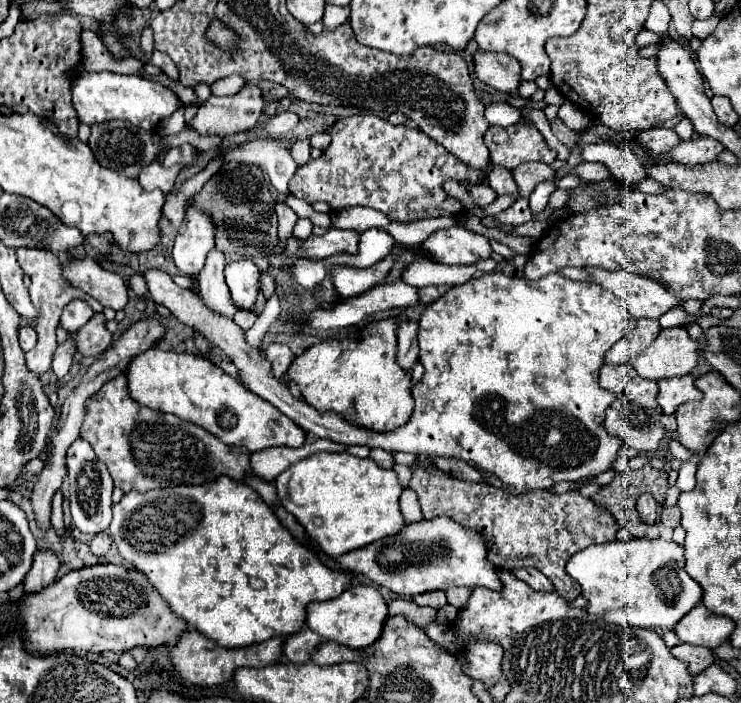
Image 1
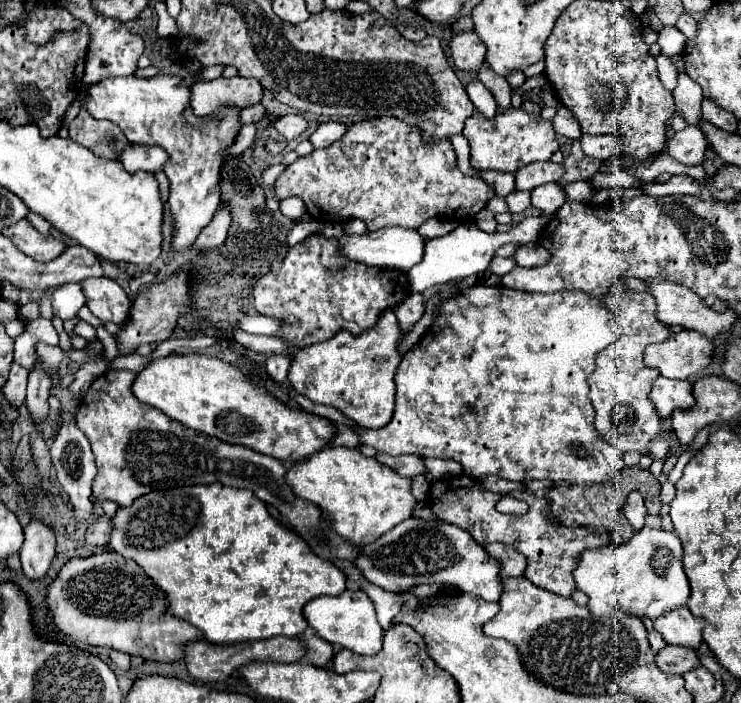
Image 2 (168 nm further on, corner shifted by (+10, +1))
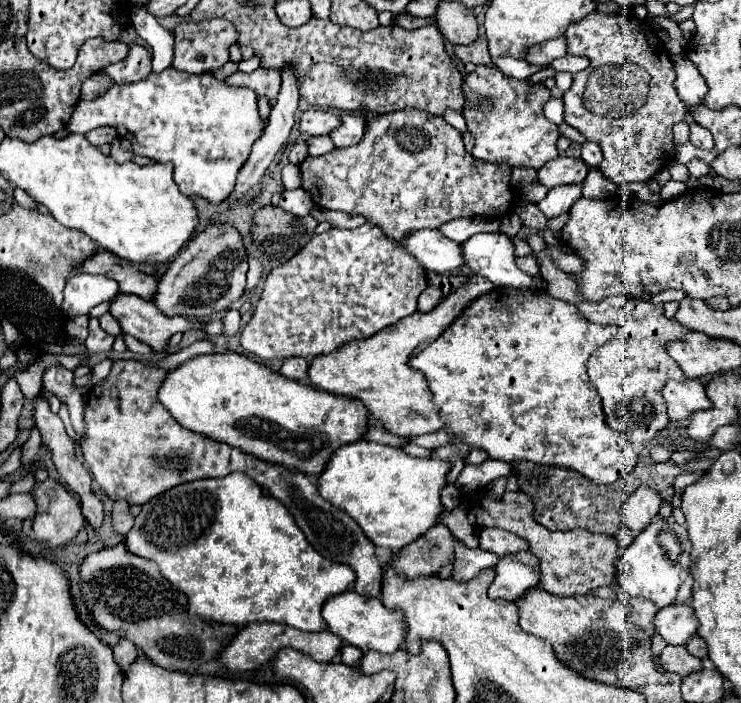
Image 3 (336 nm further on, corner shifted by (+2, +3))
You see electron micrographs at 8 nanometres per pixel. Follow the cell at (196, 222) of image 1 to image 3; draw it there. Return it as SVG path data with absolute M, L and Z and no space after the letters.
M166 68L164 72L150 74L146 80L136 84L118 86L114 84L106 94L96 100L80 100L68 124L70 132L86 134L100 126L112 126L118 130L120 138L128 138L134 154L146 156L154 162L172 162L174 164L174 180L184 194L202 196L214 204L226 200L234 186L236 176L244 162L250 156L252 144L262 136L266 122L258 114L258 96L256 92L240 86L228 86L226 82L216 80L212 74L208 76L188 76L186 72L176 72L174 68Z

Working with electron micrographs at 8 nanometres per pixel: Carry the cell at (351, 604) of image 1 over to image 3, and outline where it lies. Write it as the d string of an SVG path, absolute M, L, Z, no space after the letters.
M352 590L330 598L322 608L322 616L330 632L340 636L344 642L360 648L362 652L376 650L382 654L392 654L400 648L408 632L408 622L404 620L404 614L398 608L386 608L378 598L368 600Z

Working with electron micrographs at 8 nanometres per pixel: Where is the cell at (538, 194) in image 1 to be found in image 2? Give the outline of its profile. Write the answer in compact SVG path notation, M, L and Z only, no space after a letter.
M560 184L536 186L530 194L532 194L532 206L540 208L542 214L552 214L554 216L558 212L558 208L566 202Z

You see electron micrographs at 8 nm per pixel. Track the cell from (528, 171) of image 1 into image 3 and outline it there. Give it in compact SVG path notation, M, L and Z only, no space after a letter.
M558 156L552 160L552 166L542 166L538 170L538 182L546 188L564 186L564 184L582 184L588 174L588 166L582 160L570 156Z

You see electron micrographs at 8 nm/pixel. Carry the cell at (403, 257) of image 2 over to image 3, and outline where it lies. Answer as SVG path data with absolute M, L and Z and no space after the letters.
M420 230L404 238L404 248L420 260L420 264L430 272L452 272L464 266L462 246L446 238L440 230Z

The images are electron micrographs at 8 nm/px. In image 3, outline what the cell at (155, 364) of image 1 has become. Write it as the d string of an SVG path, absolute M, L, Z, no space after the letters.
M226 350L222 354L204 354L184 362L182 366L166 374L164 386L160 386L158 396L160 402L166 404L166 408L172 412L176 422L184 428L204 434L206 438L212 438L216 442L230 444L232 448L238 448L260 460L282 464L288 470L294 468L298 472L304 472L306 476L318 476L320 472L324 472L326 462L340 446L362 440L368 430L368 408L360 400L334 396L314 386L300 384L298 380L290 380L270 370L268 366L232 350Z

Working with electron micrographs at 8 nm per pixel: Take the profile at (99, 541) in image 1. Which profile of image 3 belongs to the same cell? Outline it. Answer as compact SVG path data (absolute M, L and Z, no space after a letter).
M116 500L112 510L112 528L116 534L126 536L134 526L134 516L130 512L130 504L126 500Z

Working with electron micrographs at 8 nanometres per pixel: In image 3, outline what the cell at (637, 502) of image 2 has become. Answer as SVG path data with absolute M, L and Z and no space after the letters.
M640 486L634 494L628 496L628 500L622 506L624 526L628 526L634 534L642 532L658 514L660 504L662 504L662 498L656 490Z

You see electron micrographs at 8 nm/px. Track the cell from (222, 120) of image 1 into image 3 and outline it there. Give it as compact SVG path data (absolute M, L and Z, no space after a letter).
M258 68L254 72L250 72L250 74L236 72L236 74L226 78L226 84L230 84L230 86L246 86L246 88L258 92L258 96L276 98L278 90L280 90L280 72L276 68Z

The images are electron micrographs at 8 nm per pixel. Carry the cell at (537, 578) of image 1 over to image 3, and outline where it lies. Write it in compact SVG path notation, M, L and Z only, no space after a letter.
M482 528L480 548L496 552L498 556L506 556L506 554L514 554L520 550L528 550L528 544L526 540L520 540L518 536L512 536L510 532L504 532L500 528Z

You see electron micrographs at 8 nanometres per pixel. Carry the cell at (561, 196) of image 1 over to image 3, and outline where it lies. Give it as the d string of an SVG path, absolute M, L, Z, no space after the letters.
M590 170L584 184L582 184L582 196L592 200L608 200L616 192L616 184L608 180L600 170Z

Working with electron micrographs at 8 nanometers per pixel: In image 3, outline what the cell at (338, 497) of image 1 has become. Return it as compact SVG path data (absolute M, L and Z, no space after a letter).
M360 440L336 450L320 474L318 492L336 504L336 508L348 512L376 546L400 550L438 524L442 512L440 494L446 486L448 472L450 462L414 458L400 448Z

